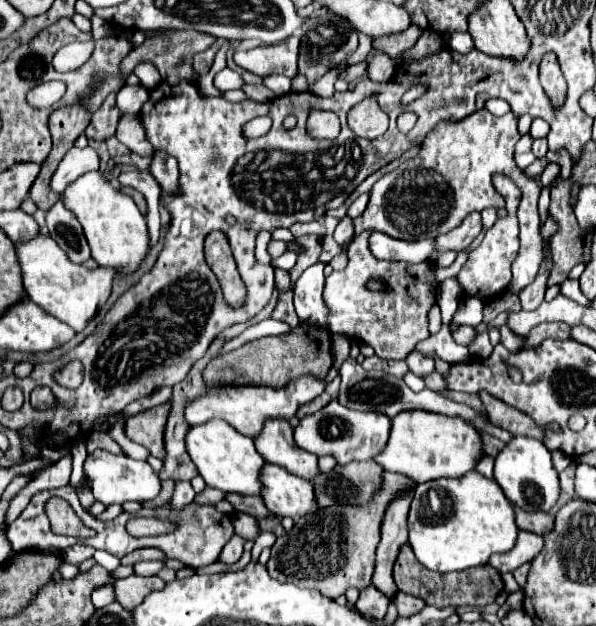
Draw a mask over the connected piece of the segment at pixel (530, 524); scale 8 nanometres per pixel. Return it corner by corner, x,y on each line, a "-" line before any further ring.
517,509
517,527
521,531
529,531
529,533
537,533
537,535
545,535
549,527
553,527
555,517
547,515
547,513
527,513
523,509

